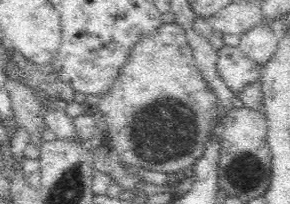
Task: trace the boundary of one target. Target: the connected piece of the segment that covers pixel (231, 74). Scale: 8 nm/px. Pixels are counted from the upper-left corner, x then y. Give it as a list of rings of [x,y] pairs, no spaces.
[[[225,44],[218,51],[218,57],[218,73],[236,94],[239,94],[248,84],[261,78],[262,67],[258,67],[254,61],[246,59],[246,55],[238,47],[230,47]]]

